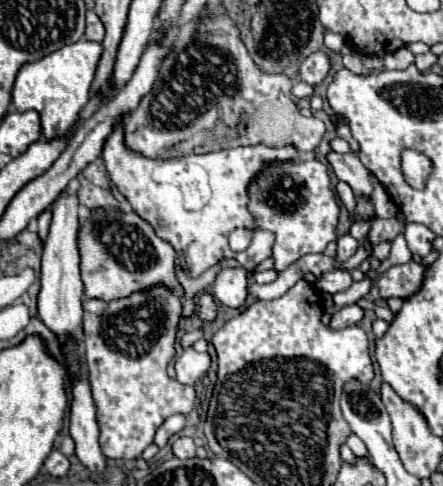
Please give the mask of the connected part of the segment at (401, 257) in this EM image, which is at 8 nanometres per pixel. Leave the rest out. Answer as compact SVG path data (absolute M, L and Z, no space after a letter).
M400 233L394 241L392 241L392 251L388 255L388 259L384 259L378 269L376 269L376 279L380 279L380 275L388 269L388 267L394 267L394 265L402 265L402 263L408 263L412 261L412 253L404 241L404 235Z

